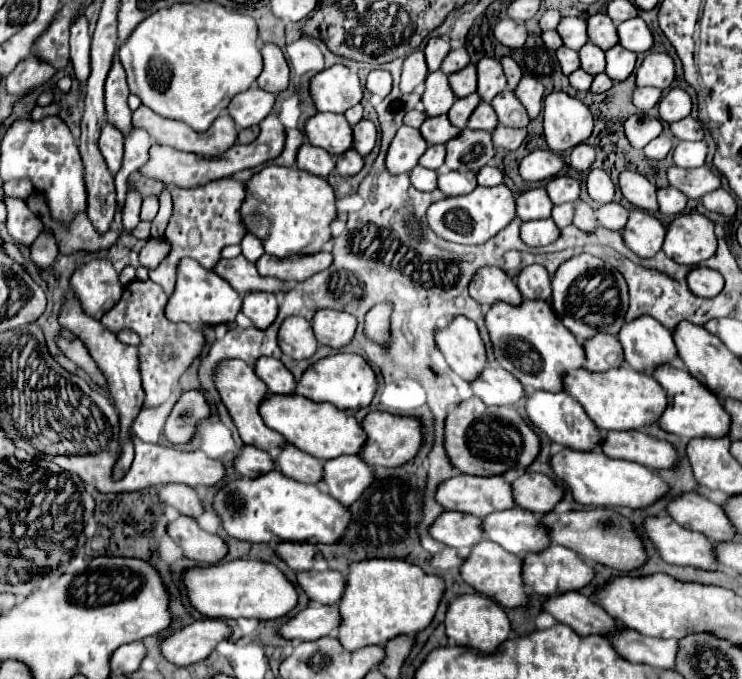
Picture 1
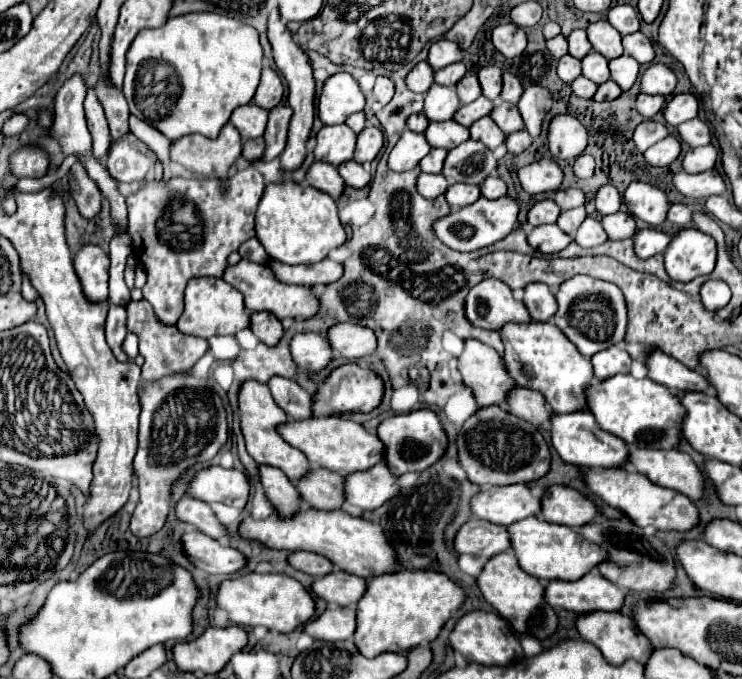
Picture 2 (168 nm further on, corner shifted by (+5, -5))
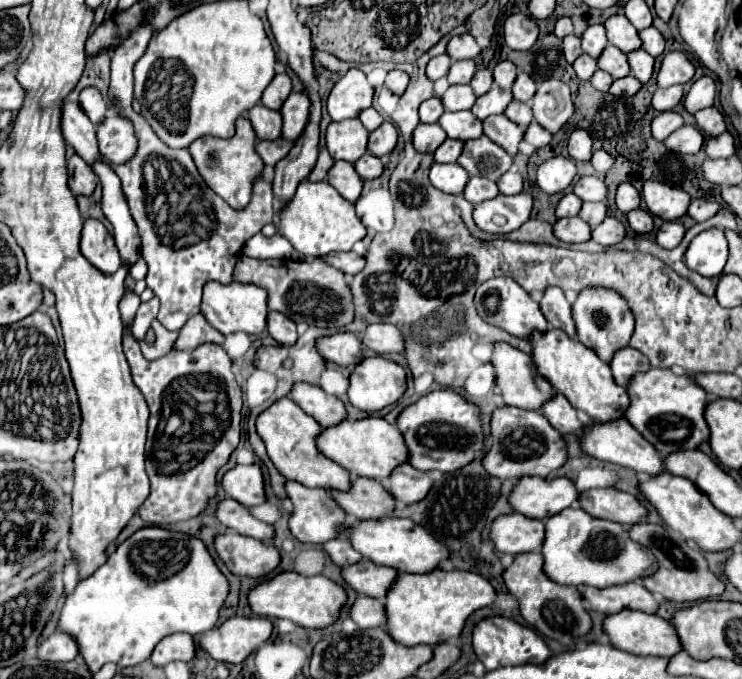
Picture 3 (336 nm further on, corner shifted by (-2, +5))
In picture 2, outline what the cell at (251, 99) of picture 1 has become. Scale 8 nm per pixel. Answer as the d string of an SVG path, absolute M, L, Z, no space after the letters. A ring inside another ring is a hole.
M245 104L233 110L233 116L229 118L229 122L239 130L243 140L249 140L249 138L263 136L263 130L267 126L267 114L269 112L257 104Z

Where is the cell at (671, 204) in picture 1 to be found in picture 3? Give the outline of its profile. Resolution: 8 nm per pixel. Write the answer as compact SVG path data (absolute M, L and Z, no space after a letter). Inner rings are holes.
M694 198L690 202L690 208L688 208L688 216L692 216L696 222L706 222L710 220L712 216L718 214L722 206L718 202L710 202L710 200L704 200L704 198Z

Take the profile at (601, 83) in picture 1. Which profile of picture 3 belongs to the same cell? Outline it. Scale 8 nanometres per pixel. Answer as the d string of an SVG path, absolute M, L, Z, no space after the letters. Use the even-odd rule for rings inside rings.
M626 76L626 78L620 78L620 80L614 80L610 92L614 96L632 96L636 94L636 90L640 90L640 82L634 78L634 76Z

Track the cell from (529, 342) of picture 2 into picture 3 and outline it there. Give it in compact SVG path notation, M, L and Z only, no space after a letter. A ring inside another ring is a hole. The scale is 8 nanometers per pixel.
M548 330L544 334L532 334L530 344L534 348L532 360L538 372L560 392L564 394L576 410L582 410L594 422L608 422L624 418L624 410L628 408L628 392L622 386L616 386L610 366L602 362L592 350L588 350L582 342L568 338L560 330Z

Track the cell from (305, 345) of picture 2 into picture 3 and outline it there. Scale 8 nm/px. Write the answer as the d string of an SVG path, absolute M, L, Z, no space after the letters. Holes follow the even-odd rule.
M340 332L318 340L318 352L338 366L356 366L362 362L362 340L354 332Z

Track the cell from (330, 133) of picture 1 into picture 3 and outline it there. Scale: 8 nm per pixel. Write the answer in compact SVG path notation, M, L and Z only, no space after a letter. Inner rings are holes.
M358 118L332 122L326 132L326 148L334 160L346 160L354 164L364 156L368 144L368 130L364 130Z

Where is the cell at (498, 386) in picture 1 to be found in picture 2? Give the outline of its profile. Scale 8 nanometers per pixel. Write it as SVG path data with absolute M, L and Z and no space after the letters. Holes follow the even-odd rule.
M511 388L509 396L505 398L505 408L513 416L519 416L535 426L541 426L551 416L551 410L547 408L543 394L527 388Z

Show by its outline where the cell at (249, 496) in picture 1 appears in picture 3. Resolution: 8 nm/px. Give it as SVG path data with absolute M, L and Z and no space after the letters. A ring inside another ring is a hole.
M384 518L384 520L366 520L360 522L358 526L350 526L350 530L346 530L344 534L350 534L350 542L352 546L366 558L370 558L376 564L382 566L392 566L400 572L432 572L436 568L440 568L440 564L444 560L450 558L450 550L446 546L440 546L440 542L436 542L436 538L432 538L432 534L428 534L428 530L424 530L422 526L418 526L416 522L408 520L408 518Z

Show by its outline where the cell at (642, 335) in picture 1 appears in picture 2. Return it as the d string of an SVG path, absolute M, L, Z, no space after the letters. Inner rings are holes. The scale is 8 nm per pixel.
M649 348L649 356L645 356L645 366L647 378L655 380L657 384L669 386L675 394L681 394L685 390L711 392L709 382L701 376L699 370L685 368L679 360L665 356L665 352L657 352L657 348Z

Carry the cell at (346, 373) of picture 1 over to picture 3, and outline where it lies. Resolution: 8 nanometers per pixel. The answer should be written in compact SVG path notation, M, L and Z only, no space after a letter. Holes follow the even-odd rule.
M384 356L364 358L350 376L352 406L376 412L394 404L406 392L406 370Z

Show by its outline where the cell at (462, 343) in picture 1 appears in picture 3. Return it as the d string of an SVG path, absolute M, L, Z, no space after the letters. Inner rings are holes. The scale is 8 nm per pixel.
M496 344L492 354L492 366L496 368L496 384L500 386L502 398L508 406L516 406L522 410L540 410L540 406L548 402L552 394L556 394L552 384L542 374L538 374L532 358L522 350L516 350L508 344Z

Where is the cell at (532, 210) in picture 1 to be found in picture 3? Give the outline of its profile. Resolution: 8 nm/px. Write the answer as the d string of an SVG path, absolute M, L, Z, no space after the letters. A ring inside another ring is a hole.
M568 192L568 194L560 200L560 204L558 204L558 208L556 208L556 216L558 216L558 218L578 216L580 206L582 206L582 200L580 200L580 198L576 198L576 194L574 194L574 192Z

